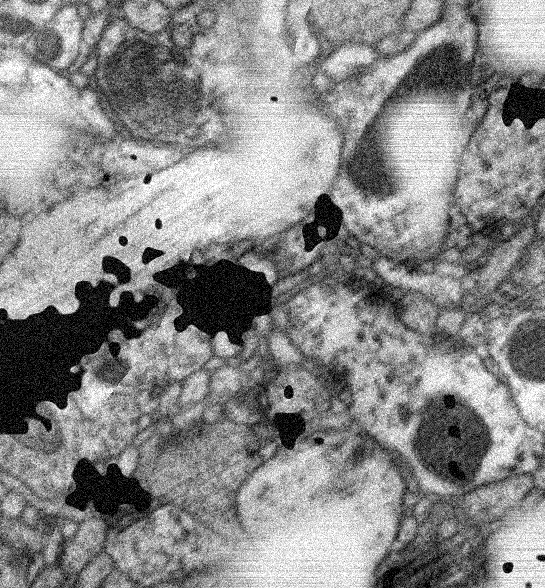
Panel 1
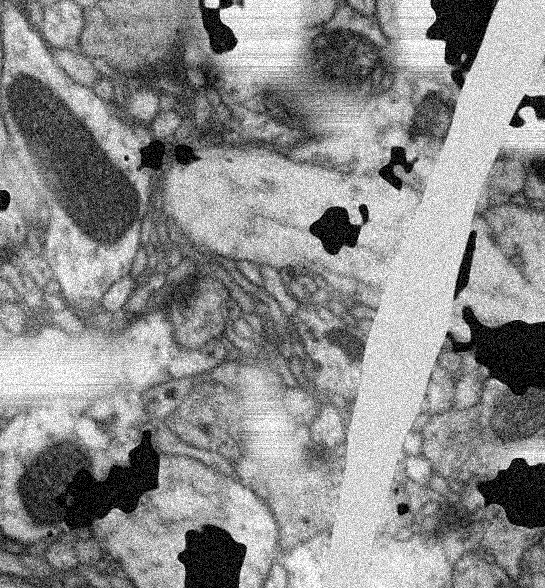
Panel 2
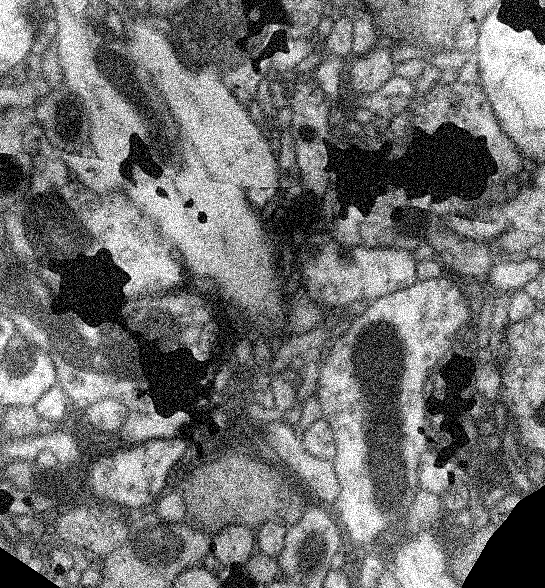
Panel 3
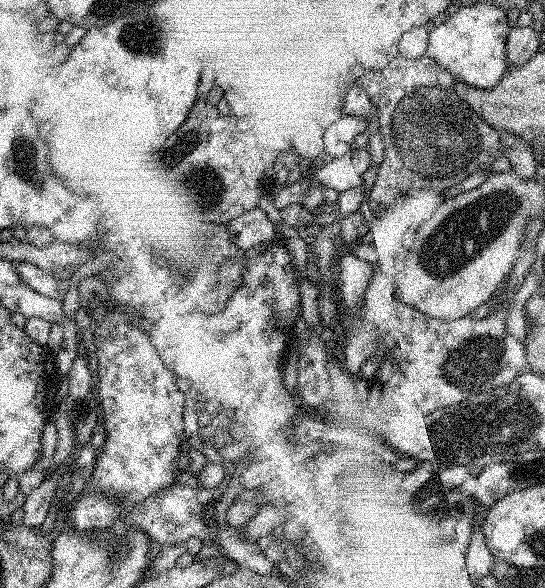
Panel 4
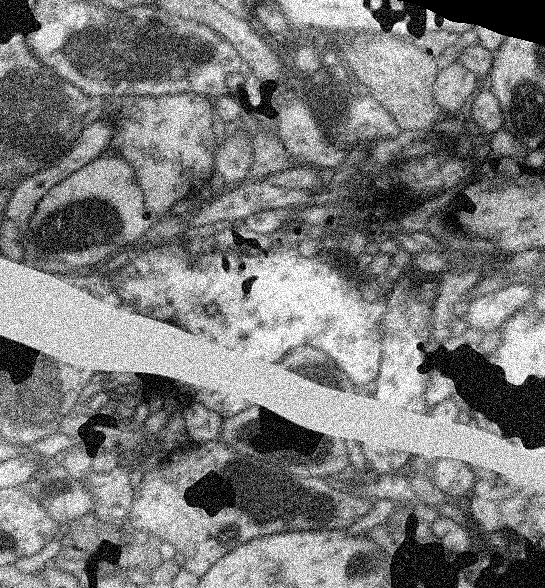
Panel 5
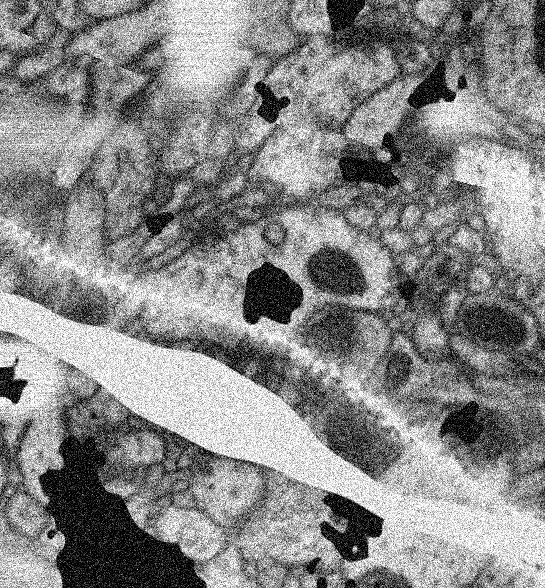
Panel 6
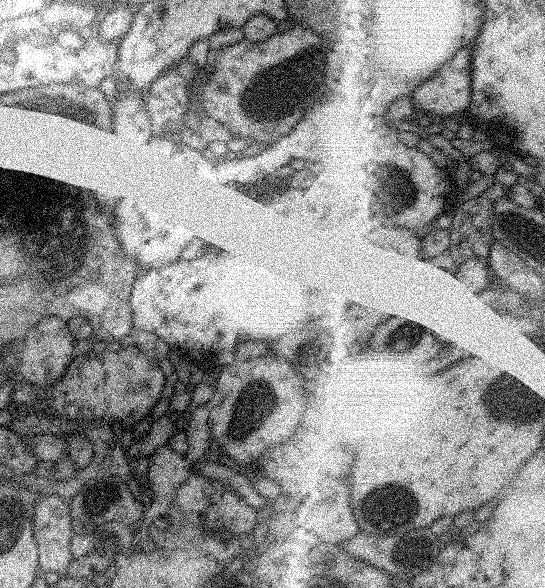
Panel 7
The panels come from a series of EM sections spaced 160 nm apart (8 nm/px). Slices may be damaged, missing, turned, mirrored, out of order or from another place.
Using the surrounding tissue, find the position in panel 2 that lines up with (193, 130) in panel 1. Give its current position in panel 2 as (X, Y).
(272, 123)

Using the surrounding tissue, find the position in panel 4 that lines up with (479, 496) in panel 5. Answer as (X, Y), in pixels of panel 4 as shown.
(4, 315)

